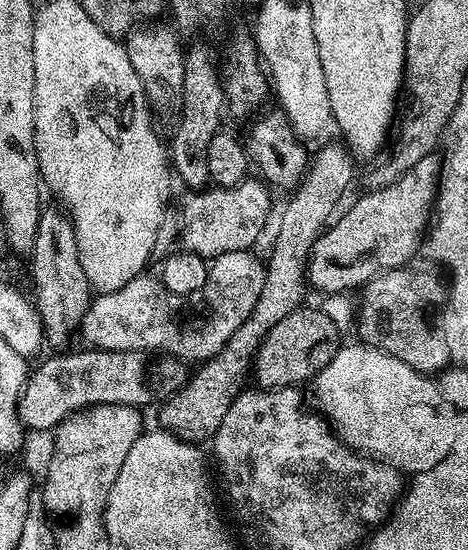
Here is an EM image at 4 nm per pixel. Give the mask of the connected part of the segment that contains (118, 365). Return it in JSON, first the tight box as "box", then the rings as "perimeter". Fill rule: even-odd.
{"box":[20,351,190,430],"perimeter":[[[72,351],[52,354],[49,360],[41,359],[41,364],[37,368],[35,365],[24,383],[24,391],[20,393],[20,421],[25,429],[55,430],[68,416],[91,408],[93,404],[126,404],[140,408],[150,403],[156,392],[160,398],[174,395],[188,383],[190,375],[189,365],[175,356],[161,355],[159,372],[143,352]],[[159,380],[160,385],[156,388]]]}

